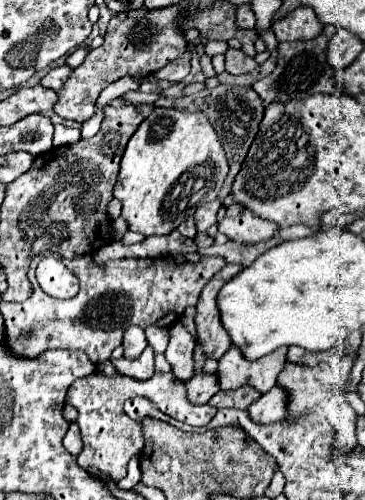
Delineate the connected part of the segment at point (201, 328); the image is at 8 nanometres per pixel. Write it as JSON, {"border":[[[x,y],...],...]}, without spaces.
{"border":[[[226,264],[218,274],[212,276],[212,280],[204,286],[200,300],[196,304],[196,338],[198,346],[206,354],[206,358],[220,360],[220,356],[232,346],[230,336],[222,328],[218,306],[216,306],[216,296],[220,288],[238,274],[242,266],[236,264]]]}

